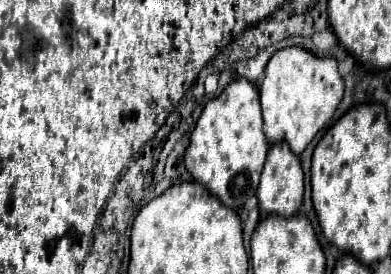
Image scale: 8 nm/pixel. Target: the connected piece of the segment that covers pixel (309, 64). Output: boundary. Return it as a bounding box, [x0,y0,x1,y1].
[258,47,344,155]

